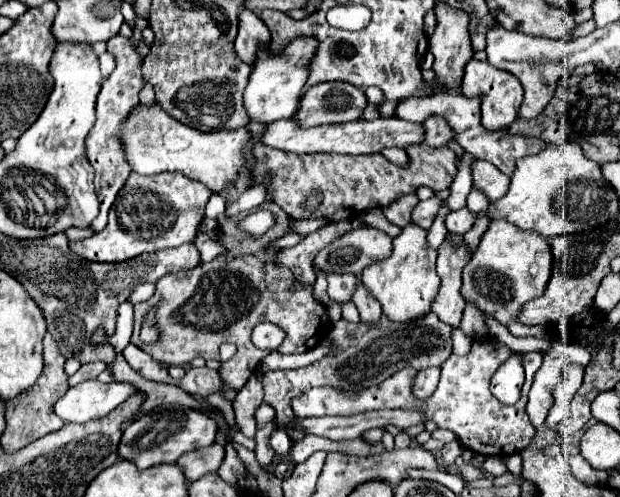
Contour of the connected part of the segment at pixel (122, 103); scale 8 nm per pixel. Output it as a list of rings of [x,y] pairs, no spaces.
[[[114,35],[106,41],[106,51],[116,59],[116,69],[110,73],[110,77],[102,83],[102,89],[98,93],[98,101],[96,101],[96,125],[92,127],[92,131],[86,137],[86,147],[88,147],[88,159],[96,171],[96,195],[100,201],[100,215],[92,221],[92,229],[94,231],[102,231],[106,227],[108,221],[108,209],[111,209],[118,191],[122,189],[122,183],[126,183],[126,177],[130,177],[132,169],[130,163],[126,161],[126,149],[122,149],[122,141],[118,137],[120,125],[124,125],[126,117],[130,117],[130,113],[140,105],[140,91],[144,87],[142,81],[142,61],[144,57],[136,51],[136,43],[130,37],[122,37],[122,35]]]

